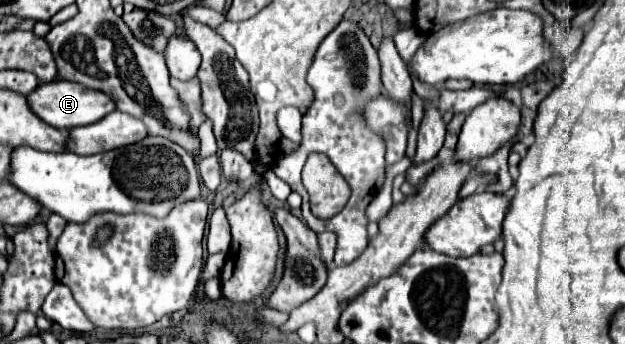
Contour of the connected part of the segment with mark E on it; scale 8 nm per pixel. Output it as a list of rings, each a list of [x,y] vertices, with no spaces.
[[[50,81],[50,83],[40,83],[28,97],[28,107],[34,111],[36,117],[40,117],[44,123],[58,127],[58,129],[72,129],[80,125],[92,125],[94,121],[100,121],[106,117],[110,111],[116,109],[114,101],[100,91],[86,89],[80,83],[72,81]]]

